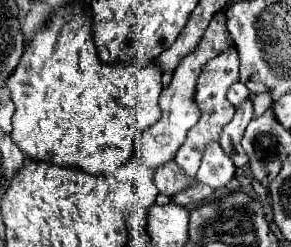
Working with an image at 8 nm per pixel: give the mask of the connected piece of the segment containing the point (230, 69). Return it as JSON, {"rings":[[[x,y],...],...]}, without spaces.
{"rings":[[[227,48],[223,54],[215,56],[213,60],[209,60],[205,64],[205,68],[201,70],[201,76],[197,80],[197,94],[195,94],[195,100],[201,108],[201,118],[199,122],[187,132],[187,140],[183,142],[183,146],[179,148],[177,156],[175,156],[175,162],[185,170],[187,176],[195,178],[197,174],[197,168],[199,168],[199,162],[201,162],[201,156],[203,156],[203,150],[205,150],[205,144],[209,140],[217,140],[217,136],[221,134],[221,128],[233,118],[233,104],[227,100],[227,88],[231,84],[239,82],[239,58],[237,58],[237,50],[235,48]]]}

